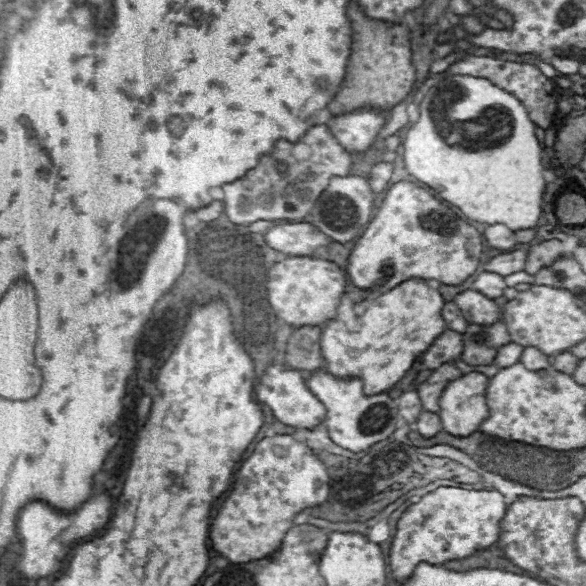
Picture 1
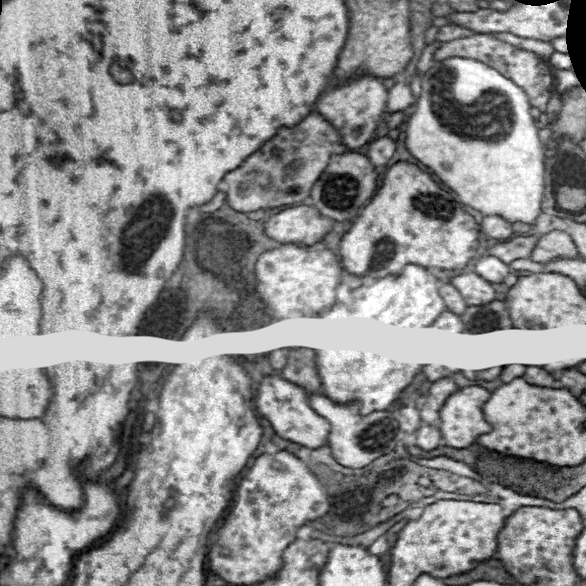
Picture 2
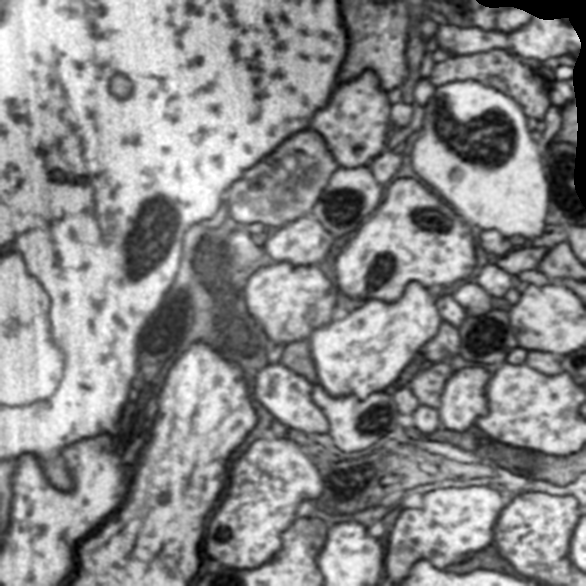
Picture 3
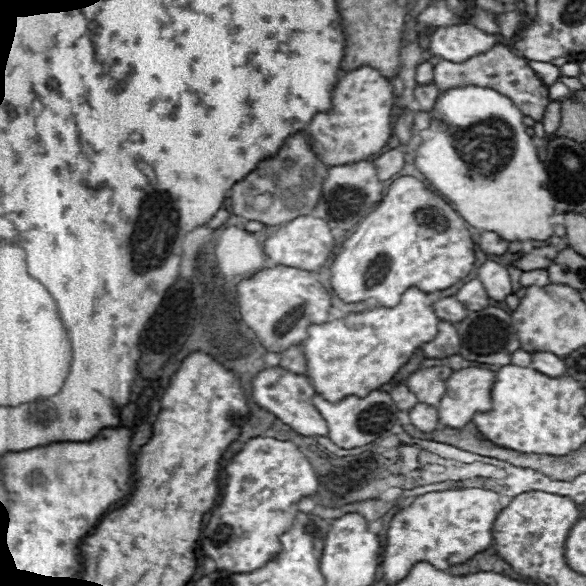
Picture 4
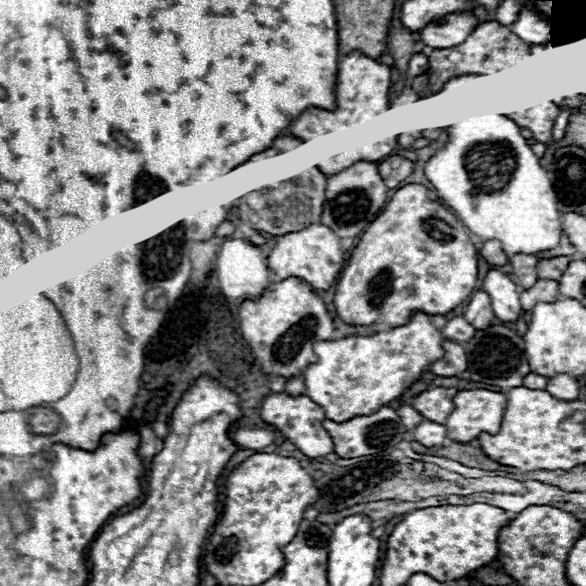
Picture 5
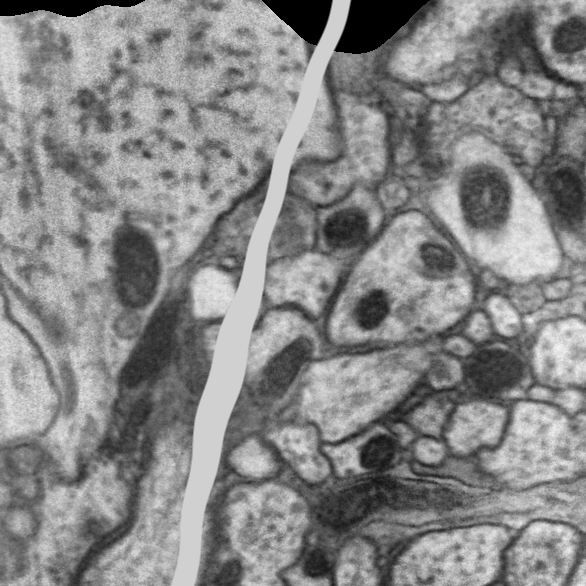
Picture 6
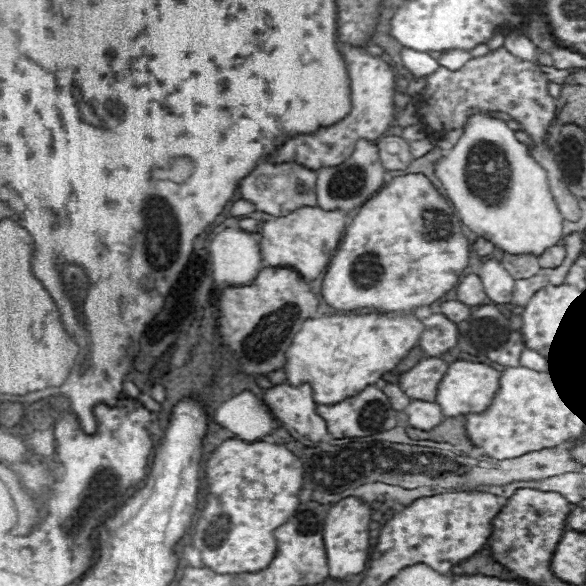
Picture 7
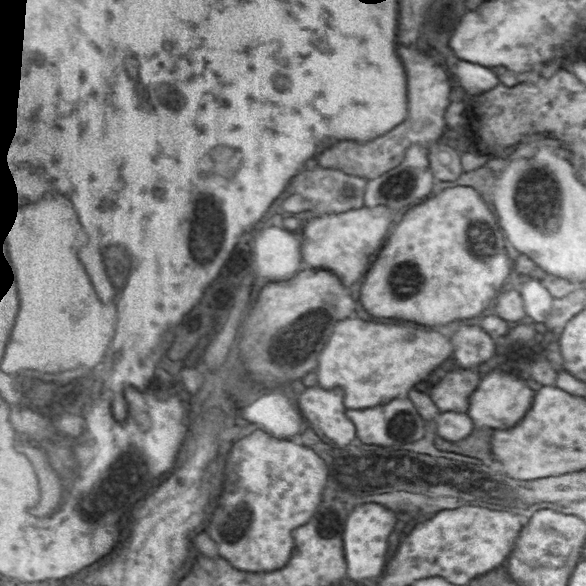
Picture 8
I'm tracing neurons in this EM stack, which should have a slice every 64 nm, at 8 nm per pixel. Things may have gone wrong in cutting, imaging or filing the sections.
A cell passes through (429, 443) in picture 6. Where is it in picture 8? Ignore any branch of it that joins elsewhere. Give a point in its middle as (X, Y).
(453, 426)

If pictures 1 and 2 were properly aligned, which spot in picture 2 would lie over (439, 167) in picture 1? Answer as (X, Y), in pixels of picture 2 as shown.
(438, 149)

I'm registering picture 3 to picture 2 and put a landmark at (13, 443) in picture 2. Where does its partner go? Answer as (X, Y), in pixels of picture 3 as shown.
(12, 429)

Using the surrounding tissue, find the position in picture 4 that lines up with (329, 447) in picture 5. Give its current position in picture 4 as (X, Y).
(323, 431)

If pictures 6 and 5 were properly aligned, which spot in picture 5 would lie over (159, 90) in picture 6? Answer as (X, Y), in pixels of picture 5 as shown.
(179, 39)

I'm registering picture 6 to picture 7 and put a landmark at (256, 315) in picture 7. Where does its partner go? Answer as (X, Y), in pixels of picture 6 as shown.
(262, 358)

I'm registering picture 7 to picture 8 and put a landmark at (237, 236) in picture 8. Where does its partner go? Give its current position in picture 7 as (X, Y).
(193, 241)

